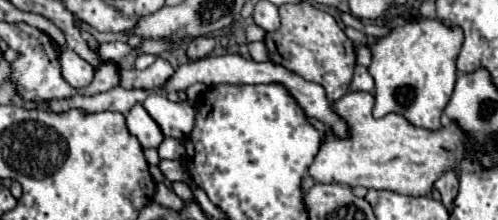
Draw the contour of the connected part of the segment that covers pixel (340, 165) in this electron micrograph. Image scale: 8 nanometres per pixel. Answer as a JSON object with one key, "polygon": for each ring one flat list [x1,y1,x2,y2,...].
{"polygon":[[347,92,335,100,331,108,347,122,347,136,341,138,331,130,323,134,321,148,309,166,309,174,315,182,425,196,433,190,433,182,441,172,457,168,457,160,465,154,465,138,461,138,461,130,453,124,447,130,429,132,409,126,399,114,387,114,379,120,373,118,373,96,369,92]]}

